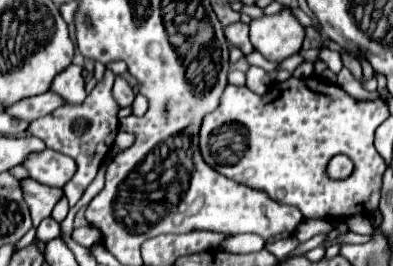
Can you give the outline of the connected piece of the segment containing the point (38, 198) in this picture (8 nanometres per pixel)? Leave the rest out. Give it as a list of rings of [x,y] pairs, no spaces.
[[[32,178],[22,180],[22,190],[24,190],[24,198],[26,204],[32,212],[32,222],[34,226],[38,226],[44,218],[50,216],[52,208],[56,206],[56,202],[64,196],[64,192],[60,188],[52,188],[52,186],[44,186]]]

